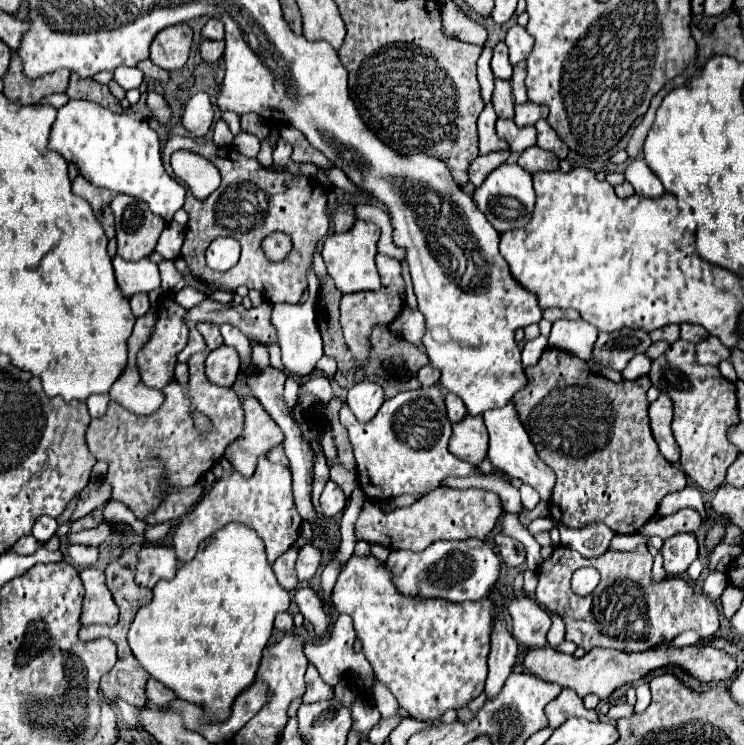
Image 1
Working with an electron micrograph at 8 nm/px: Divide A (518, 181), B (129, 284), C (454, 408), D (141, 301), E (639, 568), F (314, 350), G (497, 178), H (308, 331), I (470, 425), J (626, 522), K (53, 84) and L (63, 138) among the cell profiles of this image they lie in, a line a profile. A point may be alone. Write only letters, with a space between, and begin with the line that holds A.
A G
B
C
D
E
F H
I
J
K
L

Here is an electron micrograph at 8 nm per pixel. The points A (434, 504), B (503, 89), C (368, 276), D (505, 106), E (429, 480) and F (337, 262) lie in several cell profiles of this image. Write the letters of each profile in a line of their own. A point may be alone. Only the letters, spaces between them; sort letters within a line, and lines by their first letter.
A
B D
C F
E

